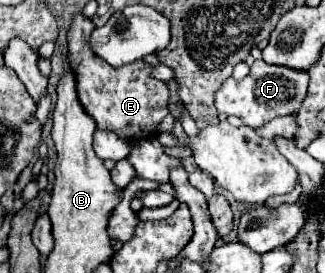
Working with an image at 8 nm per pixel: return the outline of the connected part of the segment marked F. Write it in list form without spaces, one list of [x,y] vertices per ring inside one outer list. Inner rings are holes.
[[[256,60],[250,68],[250,74],[242,80],[228,78],[214,94],[214,104],[220,114],[234,114],[246,126],[256,128],[272,118],[292,114],[300,108],[308,88],[308,74],[300,70],[288,70],[284,66],[272,66],[264,60]]]

